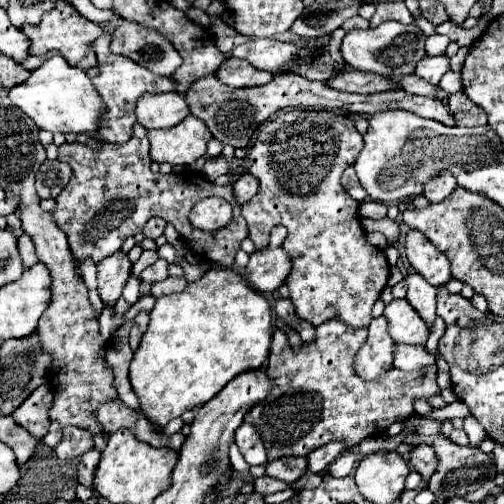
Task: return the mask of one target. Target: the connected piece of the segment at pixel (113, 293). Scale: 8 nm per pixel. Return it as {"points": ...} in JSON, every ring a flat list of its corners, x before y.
{"points":[[115,251,115,255,109,255,97,263,97,271,99,297,103,303,113,305,121,297,123,285,131,275,131,261,123,251]]}

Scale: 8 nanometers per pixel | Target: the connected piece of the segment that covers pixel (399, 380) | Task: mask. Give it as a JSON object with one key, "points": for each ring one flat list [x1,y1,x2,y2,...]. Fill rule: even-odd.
{"points":[[333,321,319,325,315,329,315,339,303,343,301,349,295,351,291,349,287,331,275,329,267,361,267,375,273,381,273,389,247,413,255,415,253,423,265,443,267,461,287,455,309,455,333,439,345,439,355,447,365,437,381,437,391,423,407,421,415,413,415,397,429,399,431,395,439,395,435,381,437,367,431,367,425,379,419,371,405,373,401,369,391,369,375,381,363,381,353,369,353,359,365,343,365,337,367,329,351,329,345,327,345,323]]}

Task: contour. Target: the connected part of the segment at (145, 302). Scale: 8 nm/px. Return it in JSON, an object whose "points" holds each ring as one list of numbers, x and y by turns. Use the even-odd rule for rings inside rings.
{"points":[[146,295,139,299,139,301,131,306,128,311,123,315,123,324,128,320,133,319,140,311,144,310,150,313,155,305,156,298,152,295]]}

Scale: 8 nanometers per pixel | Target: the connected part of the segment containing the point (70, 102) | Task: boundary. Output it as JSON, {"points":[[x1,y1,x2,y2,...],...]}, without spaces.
{"points":[[61,55,47,59,39,69,31,73,25,83,13,87,9,91,9,99,23,113,27,113,39,125,39,129,51,133,87,133,91,137,97,137,101,117,105,115,105,103,97,93,93,81,83,69,69,67,69,63]]}

